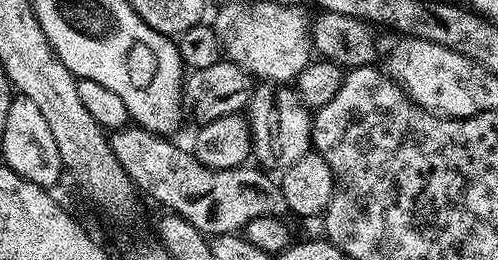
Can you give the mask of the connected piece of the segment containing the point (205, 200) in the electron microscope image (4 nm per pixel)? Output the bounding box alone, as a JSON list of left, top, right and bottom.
[111,125,288,237]

